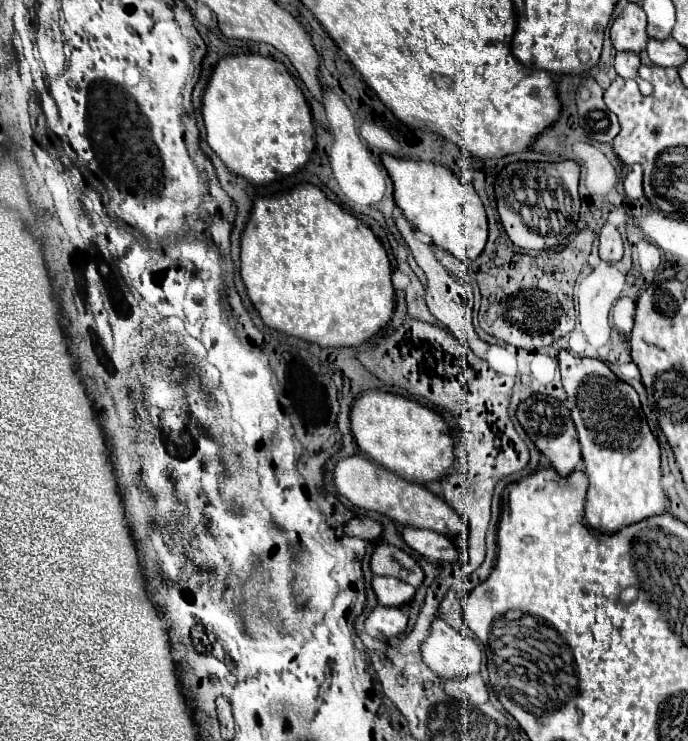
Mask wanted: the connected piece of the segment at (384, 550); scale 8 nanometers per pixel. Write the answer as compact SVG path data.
M386 542L378 544L372 560L370 560L372 572L380 574L380 576L394 576L398 580L404 580L408 584L412 584L414 588L418 588L424 580L424 572L422 568L400 548L390 546Z

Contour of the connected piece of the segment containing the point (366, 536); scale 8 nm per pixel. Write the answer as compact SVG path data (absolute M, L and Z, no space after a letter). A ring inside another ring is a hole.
M354 516L344 524L344 534L358 536L362 540L378 540L382 536L382 524L366 516Z

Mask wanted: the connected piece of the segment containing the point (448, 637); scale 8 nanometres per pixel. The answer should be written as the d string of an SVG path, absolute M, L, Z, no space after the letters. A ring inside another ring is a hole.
M444 620L432 622L430 636L422 644L422 660L438 678L466 678L480 670L482 650L476 640L464 638Z

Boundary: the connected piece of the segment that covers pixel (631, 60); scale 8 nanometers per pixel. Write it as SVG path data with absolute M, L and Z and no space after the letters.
M624 52L624 54L616 54L614 56L614 68L620 76L624 78L638 78L638 68L640 68L640 56L632 54L632 52Z

